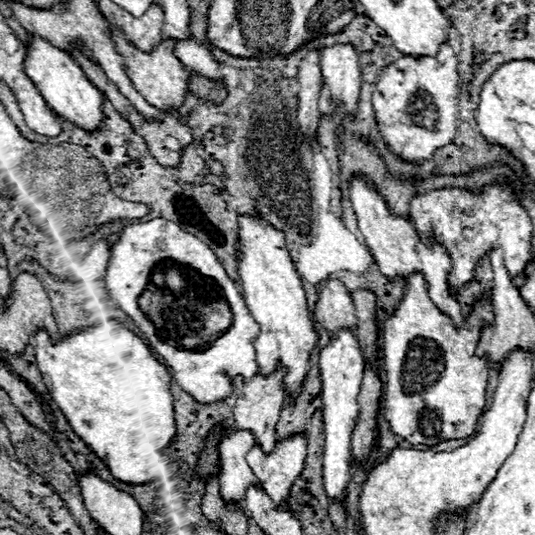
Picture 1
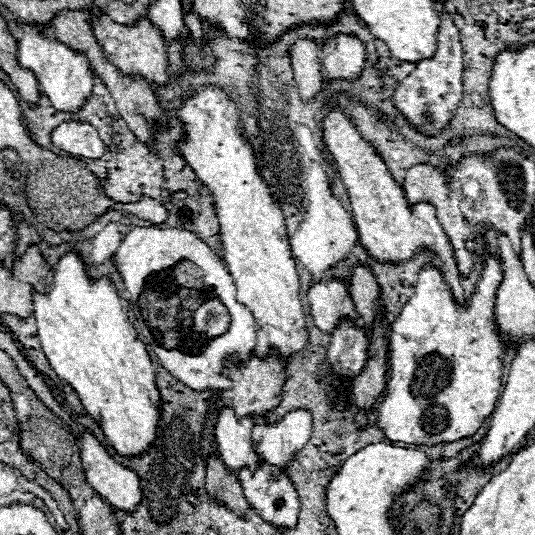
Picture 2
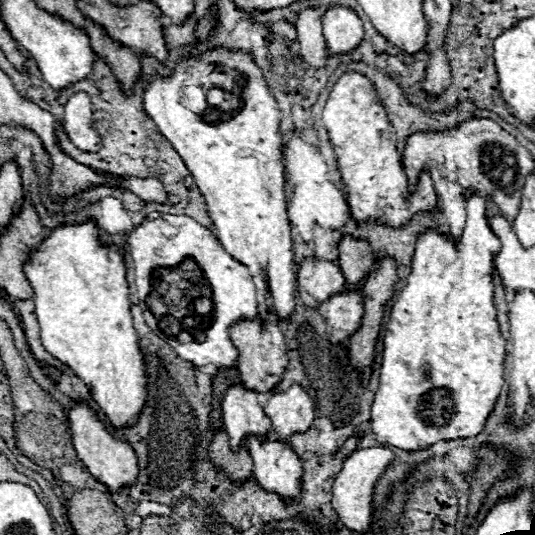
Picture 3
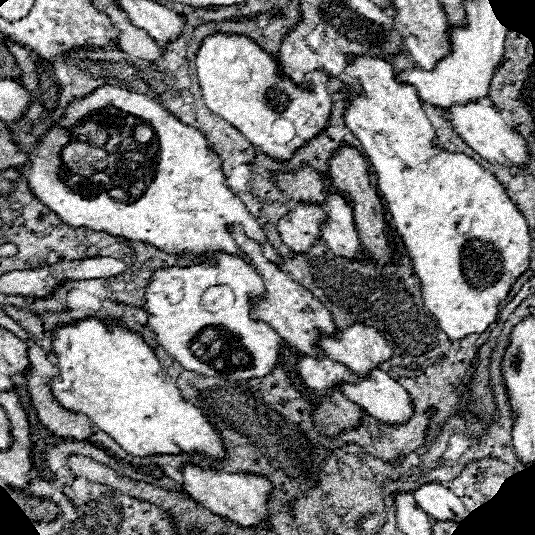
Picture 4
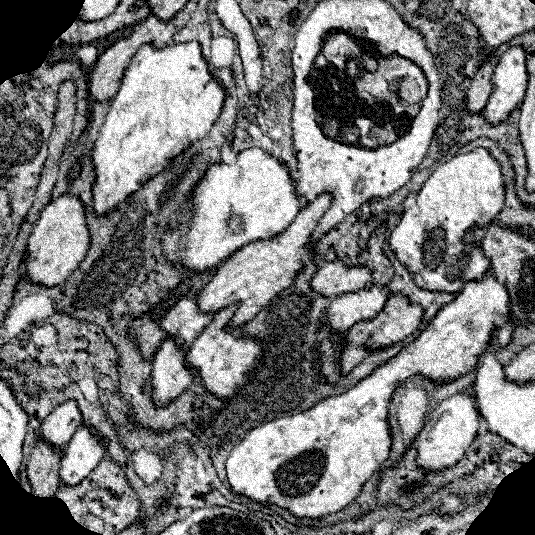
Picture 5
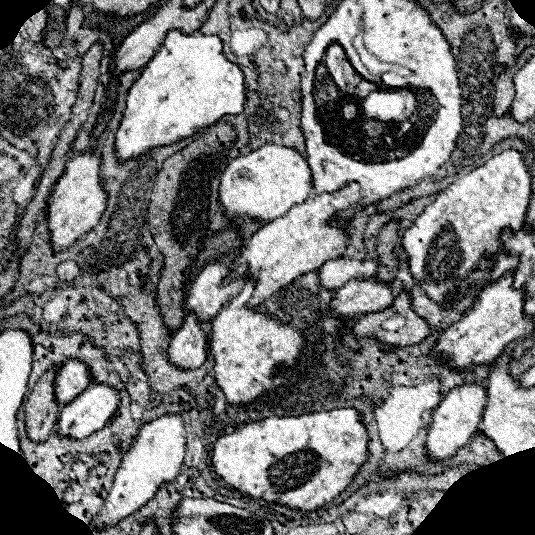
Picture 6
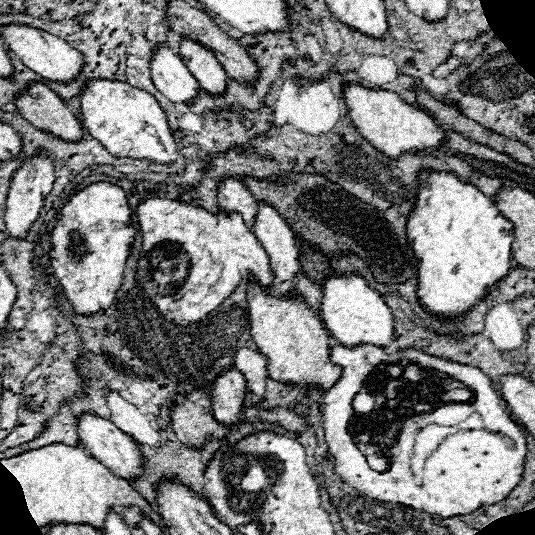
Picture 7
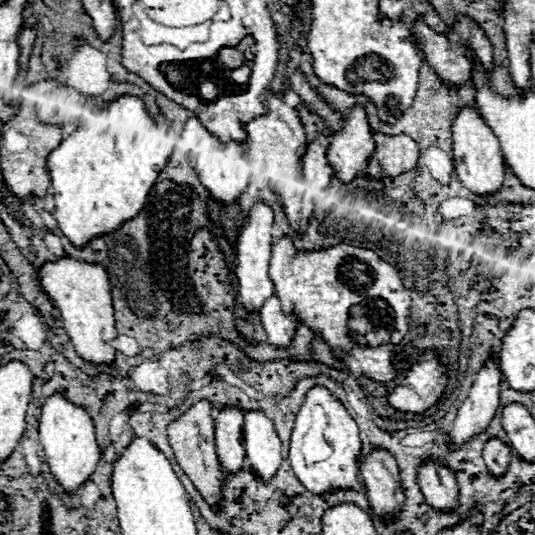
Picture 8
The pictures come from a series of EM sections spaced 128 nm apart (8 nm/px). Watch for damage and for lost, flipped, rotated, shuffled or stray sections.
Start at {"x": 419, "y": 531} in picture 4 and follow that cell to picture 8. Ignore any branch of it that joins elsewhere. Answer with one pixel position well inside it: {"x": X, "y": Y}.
{"x": 230, "y": 440}

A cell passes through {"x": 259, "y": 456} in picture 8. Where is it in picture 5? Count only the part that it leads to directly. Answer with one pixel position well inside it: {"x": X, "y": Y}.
{"x": 85, "y": 450}

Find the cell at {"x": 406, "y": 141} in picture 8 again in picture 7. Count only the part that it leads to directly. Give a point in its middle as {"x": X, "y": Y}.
{"x": 188, "y": 422}

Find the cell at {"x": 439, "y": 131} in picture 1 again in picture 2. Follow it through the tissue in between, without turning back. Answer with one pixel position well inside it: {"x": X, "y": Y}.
{"x": 429, "y": 96}

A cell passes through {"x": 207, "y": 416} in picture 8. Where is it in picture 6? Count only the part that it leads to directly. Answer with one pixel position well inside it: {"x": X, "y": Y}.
{"x": 42, "y": 412}

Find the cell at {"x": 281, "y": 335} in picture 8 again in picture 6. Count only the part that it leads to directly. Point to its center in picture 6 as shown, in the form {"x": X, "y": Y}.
{"x": 189, "y": 349}

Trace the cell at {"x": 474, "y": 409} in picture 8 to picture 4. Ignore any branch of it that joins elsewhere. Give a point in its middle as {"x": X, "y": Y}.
{"x": 528, "y": 360}

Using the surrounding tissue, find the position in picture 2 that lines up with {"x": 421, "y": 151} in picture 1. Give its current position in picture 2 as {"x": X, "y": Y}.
{"x": 424, "y": 157}

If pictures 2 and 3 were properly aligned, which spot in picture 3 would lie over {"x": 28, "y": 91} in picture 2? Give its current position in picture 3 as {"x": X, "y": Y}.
{"x": 30, "y": 89}

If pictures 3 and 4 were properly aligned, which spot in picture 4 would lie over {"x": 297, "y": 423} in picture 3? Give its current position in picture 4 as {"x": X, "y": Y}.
{"x": 388, "y": 371}

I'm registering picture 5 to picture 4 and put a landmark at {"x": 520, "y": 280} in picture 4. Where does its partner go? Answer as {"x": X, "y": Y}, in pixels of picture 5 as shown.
{"x": 284, "y": 523}

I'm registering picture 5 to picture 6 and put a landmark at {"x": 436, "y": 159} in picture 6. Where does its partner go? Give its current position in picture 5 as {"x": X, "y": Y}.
{"x": 426, "y": 140}

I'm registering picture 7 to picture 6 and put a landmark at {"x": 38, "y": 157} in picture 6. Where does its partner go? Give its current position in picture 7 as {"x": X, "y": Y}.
{"x": 427, "y": 72}

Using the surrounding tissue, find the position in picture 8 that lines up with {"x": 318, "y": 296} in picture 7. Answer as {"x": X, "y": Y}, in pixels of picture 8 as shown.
{"x": 241, "y": 219}

